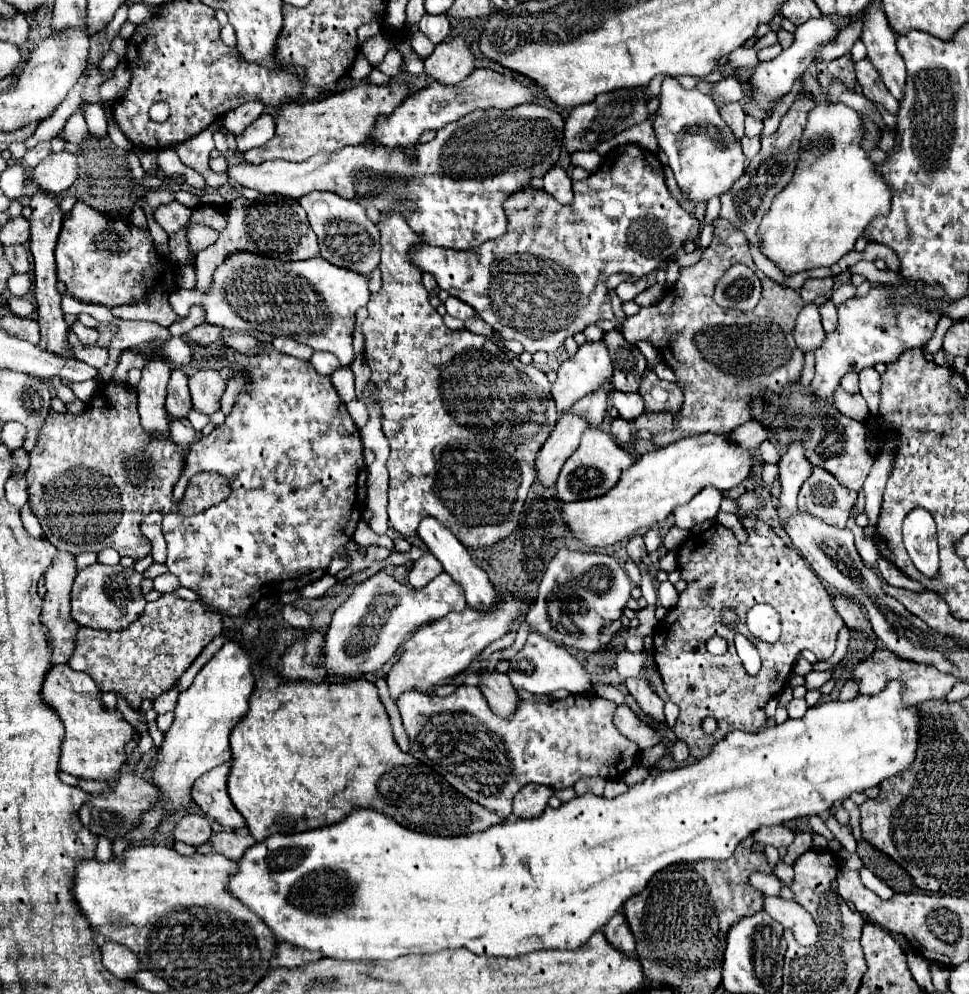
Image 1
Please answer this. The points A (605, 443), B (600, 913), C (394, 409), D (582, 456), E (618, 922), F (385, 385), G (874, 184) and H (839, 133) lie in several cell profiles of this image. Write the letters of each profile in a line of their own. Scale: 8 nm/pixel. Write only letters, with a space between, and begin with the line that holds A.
A D
B
C F
E
G H

